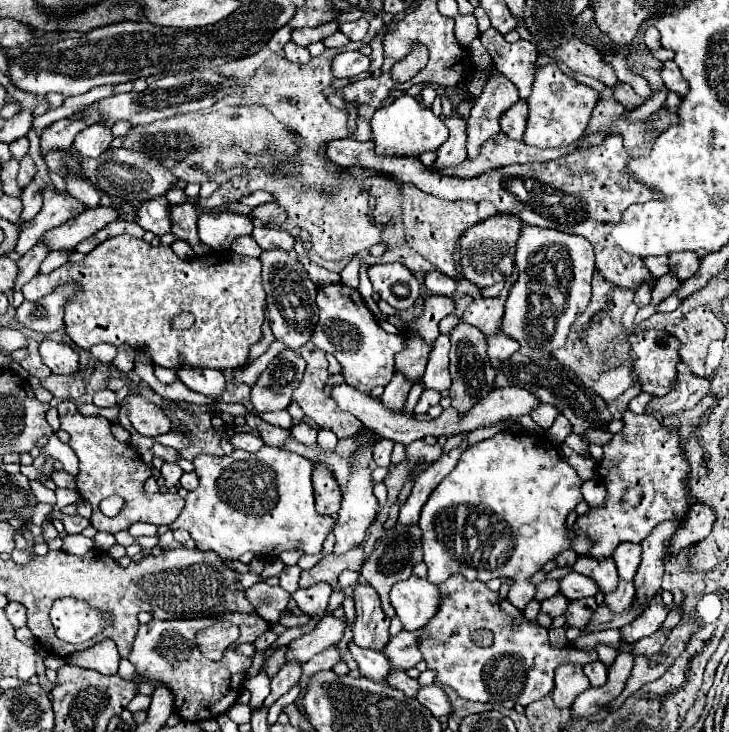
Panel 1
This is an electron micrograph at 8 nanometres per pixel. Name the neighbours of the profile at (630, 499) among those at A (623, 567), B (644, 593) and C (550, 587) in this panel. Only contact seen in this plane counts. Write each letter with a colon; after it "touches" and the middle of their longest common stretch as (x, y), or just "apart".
A: touches (624, 542)
B: touches (658, 525)
C: apart

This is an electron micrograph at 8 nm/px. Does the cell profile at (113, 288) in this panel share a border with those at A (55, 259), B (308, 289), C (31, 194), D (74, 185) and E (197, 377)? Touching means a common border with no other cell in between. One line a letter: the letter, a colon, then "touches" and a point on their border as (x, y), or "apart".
A: touches (54, 268)
B: touches (262, 282)
C: apart
D: apart
E: touches (200, 368)

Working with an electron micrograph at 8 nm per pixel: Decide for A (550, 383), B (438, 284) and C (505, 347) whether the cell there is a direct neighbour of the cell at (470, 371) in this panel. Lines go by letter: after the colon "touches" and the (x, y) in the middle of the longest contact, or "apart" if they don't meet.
A: touches (494, 377)
B: apart
C: touches (487, 354)

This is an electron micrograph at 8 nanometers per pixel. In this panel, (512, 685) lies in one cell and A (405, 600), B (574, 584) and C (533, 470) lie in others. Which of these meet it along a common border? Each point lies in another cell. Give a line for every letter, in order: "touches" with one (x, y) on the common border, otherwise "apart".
A: touches (435, 611)
B: apart
C: touches (464, 577)

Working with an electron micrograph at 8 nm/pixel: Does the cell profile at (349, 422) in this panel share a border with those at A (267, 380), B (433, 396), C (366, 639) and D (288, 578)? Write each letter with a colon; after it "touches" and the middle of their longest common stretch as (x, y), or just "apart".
A: touches (303, 373)
B: apart
C: apart
D: apart

